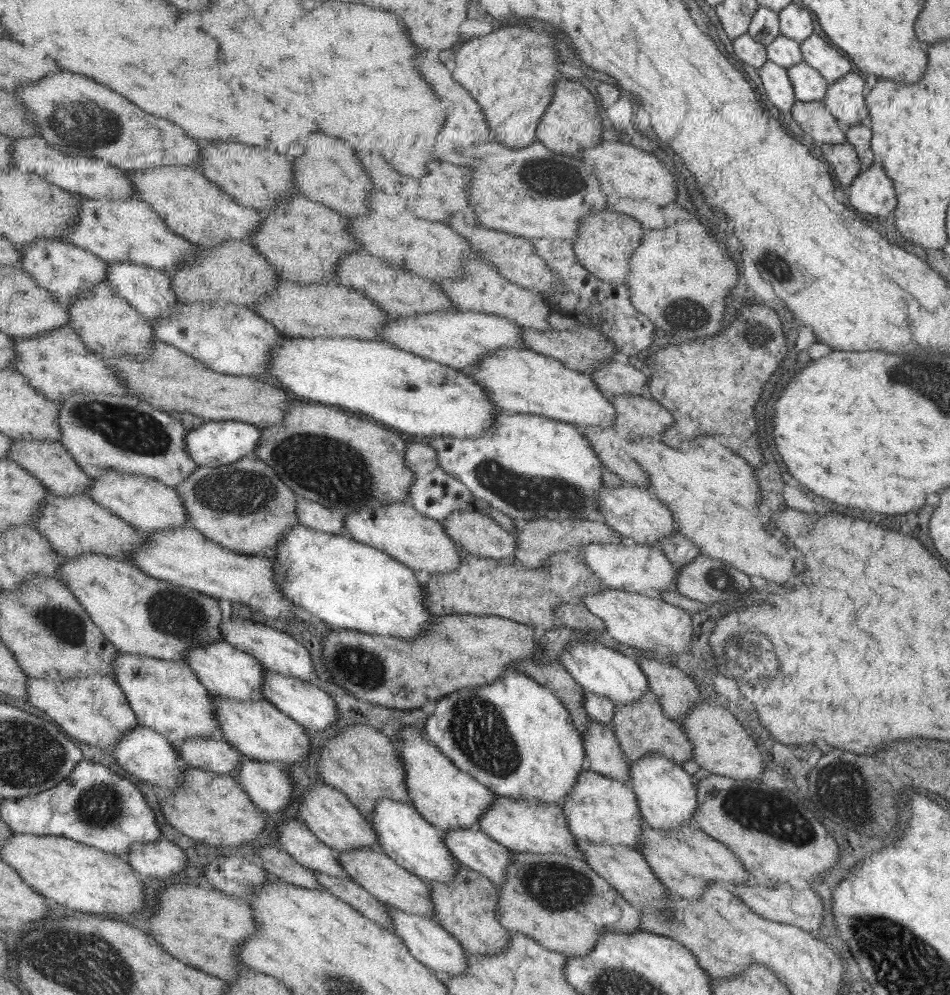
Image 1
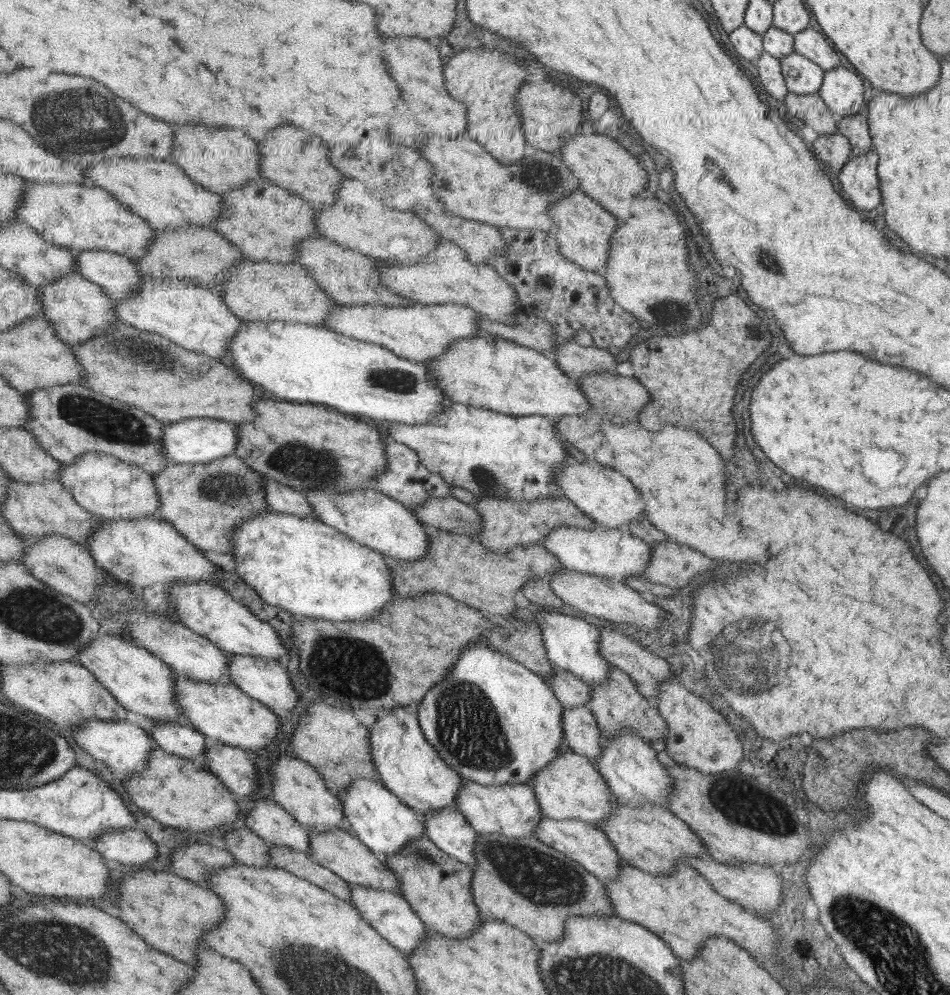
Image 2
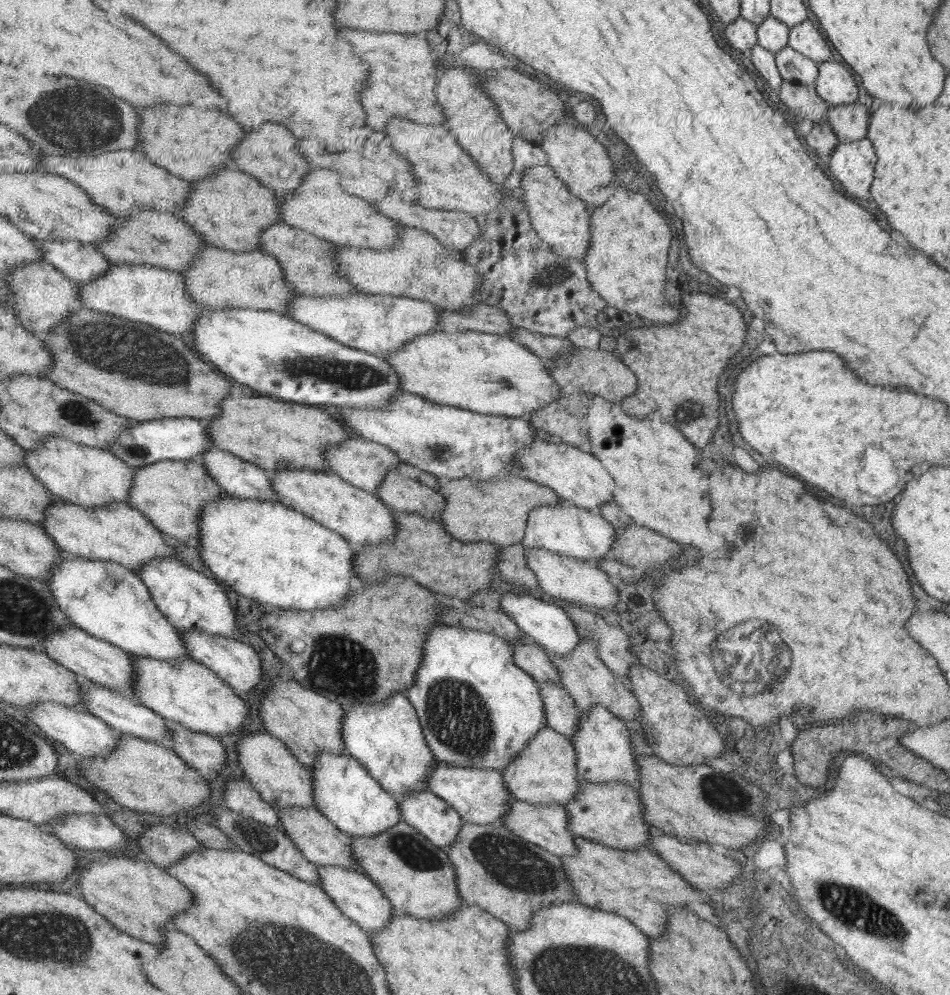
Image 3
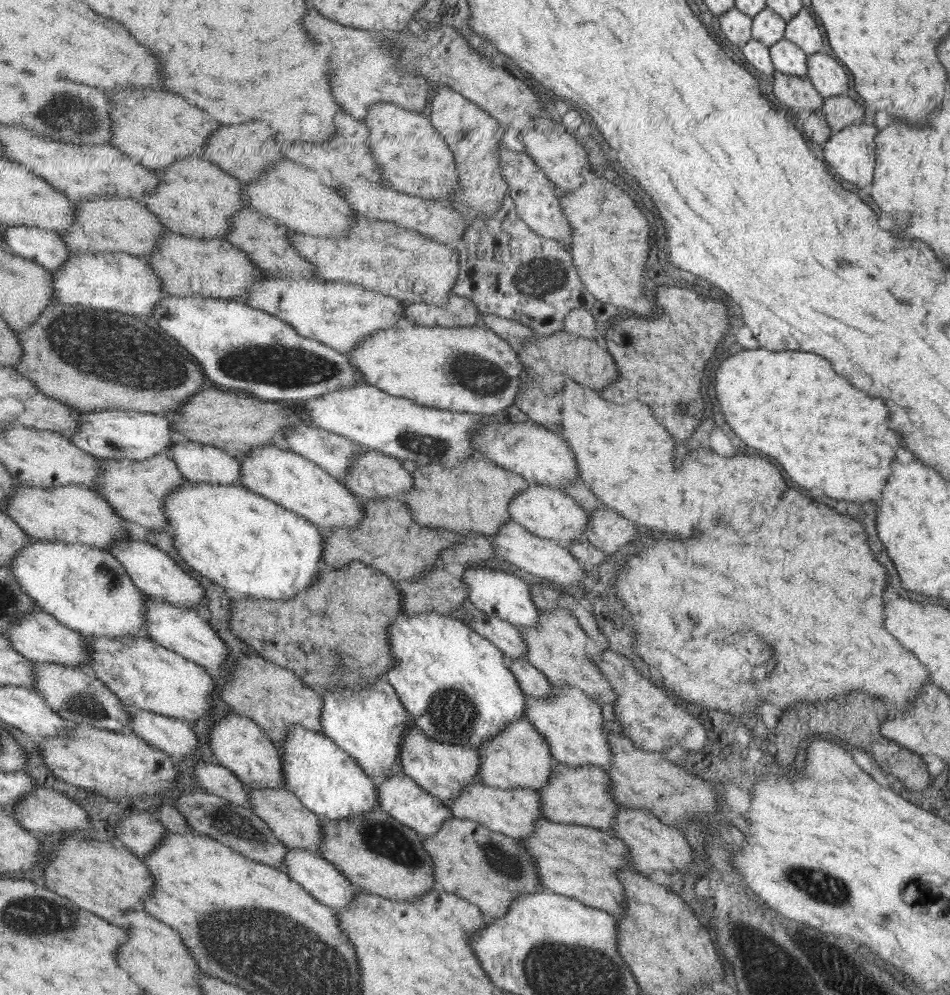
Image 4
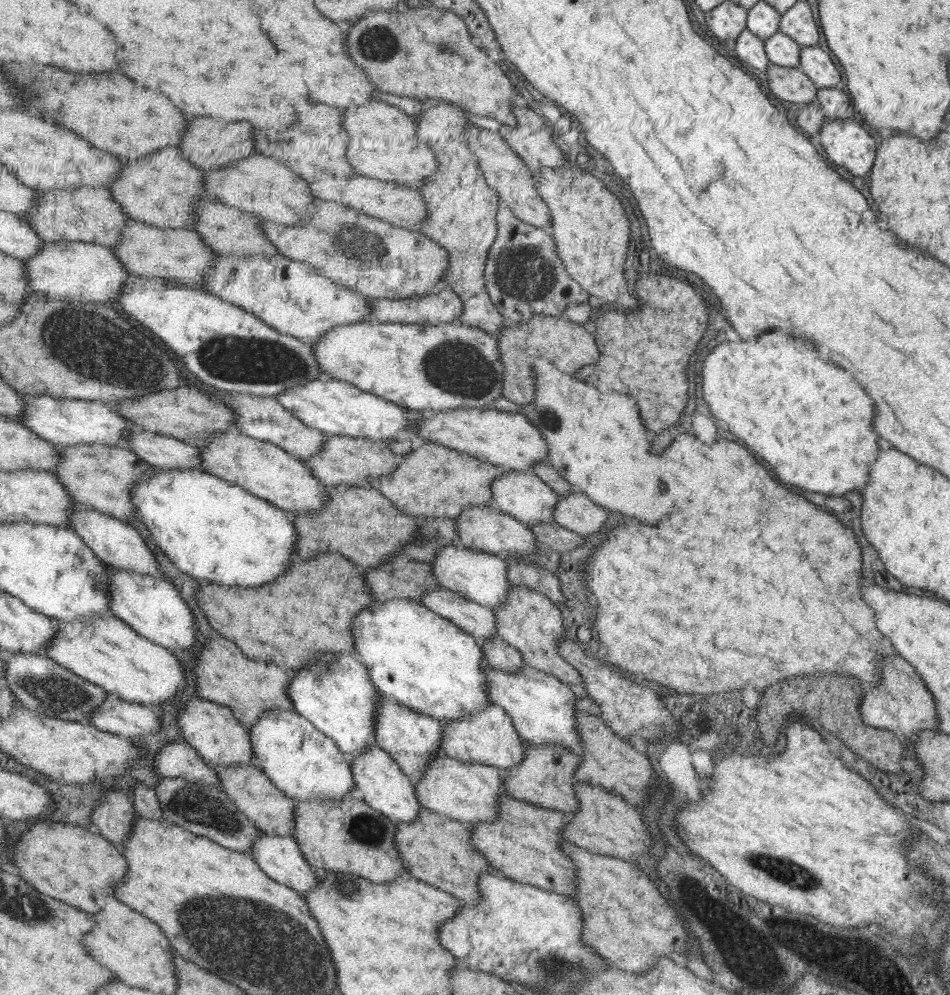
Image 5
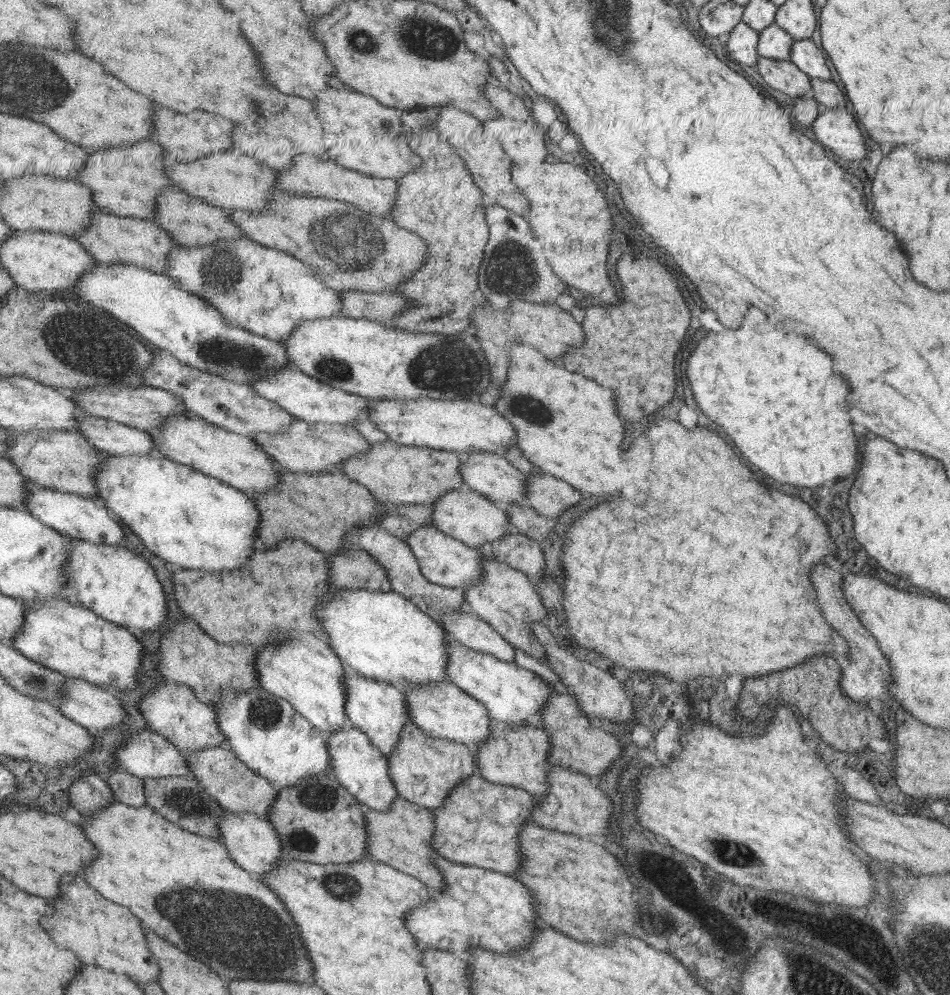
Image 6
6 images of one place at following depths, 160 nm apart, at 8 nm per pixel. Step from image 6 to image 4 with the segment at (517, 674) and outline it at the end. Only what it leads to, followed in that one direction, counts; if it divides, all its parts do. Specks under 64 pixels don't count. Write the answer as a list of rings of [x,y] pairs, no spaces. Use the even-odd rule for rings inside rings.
[[[566,684],[561,688],[552,687],[550,696],[546,696],[546,698],[531,698],[525,695],[525,699],[527,705],[523,716],[536,727],[539,734],[543,735],[545,744],[547,744],[549,752],[556,763],[560,762],[567,766],[586,766],[591,764],[600,768],[609,766],[612,754],[609,750],[605,729],[601,725],[602,716],[599,702],[586,695],[584,691]]]

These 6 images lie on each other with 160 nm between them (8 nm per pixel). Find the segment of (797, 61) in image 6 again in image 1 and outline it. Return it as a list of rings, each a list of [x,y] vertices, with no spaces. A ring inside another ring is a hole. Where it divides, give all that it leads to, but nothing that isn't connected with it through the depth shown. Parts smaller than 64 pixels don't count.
[[[855,70],[828,85],[822,102],[842,128],[866,122],[868,110],[861,94],[863,88],[864,76]]]

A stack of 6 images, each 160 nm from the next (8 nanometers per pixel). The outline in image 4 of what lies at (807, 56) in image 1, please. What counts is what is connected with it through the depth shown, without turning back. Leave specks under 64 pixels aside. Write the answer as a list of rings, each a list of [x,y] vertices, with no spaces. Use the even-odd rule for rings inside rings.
[[[803,8],[786,22],[782,37],[796,44],[806,55],[822,52],[823,36],[819,26]]]

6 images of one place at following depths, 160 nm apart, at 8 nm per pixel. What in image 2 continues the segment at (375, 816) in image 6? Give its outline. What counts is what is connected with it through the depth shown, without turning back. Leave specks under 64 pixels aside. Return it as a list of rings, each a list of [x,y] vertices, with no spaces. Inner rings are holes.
[[[480,834],[474,846],[474,857],[476,865],[472,869],[471,893],[481,916],[517,927],[538,943],[560,940],[564,936],[564,926],[569,916],[603,912],[609,912],[608,916],[615,915],[612,904],[607,904],[608,894],[596,875],[589,874],[580,863],[573,862],[568,855],[561,854],[535,838],[515,839],[504,834]]]

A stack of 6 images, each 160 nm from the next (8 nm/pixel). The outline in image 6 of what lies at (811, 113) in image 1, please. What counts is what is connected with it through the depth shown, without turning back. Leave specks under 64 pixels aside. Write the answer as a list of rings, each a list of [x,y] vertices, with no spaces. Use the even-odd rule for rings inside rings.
[[[759,56],[754,68],[767,83],[766,86],[778,90],[789,97],[810,94],[810,77],[803,74],[791,61]]]

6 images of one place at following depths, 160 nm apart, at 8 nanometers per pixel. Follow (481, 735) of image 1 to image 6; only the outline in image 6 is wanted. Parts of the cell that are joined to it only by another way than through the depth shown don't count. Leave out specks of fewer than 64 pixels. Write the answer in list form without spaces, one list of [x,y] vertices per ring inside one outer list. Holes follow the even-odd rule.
[[[330,587],[317,603],[315,618],[321,625],[320,637],[325,639],[340,661],[355,670],[357,675],[391,685],[401,685],[404,681],[414,684],[447,681],[445,665],[448,663],[448,650],[444,642],[448,642],[449,636],[444,634],[444,628],[438,622],[429,618],[410,598],[390,589],[371,591]]]

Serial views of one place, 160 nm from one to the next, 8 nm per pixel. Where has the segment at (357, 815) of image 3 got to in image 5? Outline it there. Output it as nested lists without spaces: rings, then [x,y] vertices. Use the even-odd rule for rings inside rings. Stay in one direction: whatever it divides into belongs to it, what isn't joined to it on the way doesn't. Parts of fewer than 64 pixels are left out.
[[[273,708],[262,712],[260,718],[255,724],[248,727],[250,730],[249,742],[252,744],[252,764],[268,775],[273,786],[283,791],[289,798],[302,800],[322,800],[331,798],[332,800],[341,800],[346,794],[356,796],[356,782],[352,779],[352,762],[349,757],[337,748],[333,740],[326,736],[322,731],[297,714],[295,710],[281,710]]]

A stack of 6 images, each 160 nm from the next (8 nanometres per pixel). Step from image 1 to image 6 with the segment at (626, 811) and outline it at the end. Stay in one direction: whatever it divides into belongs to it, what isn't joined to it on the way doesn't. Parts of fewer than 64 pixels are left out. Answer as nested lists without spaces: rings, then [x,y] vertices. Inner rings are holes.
[[[404,681],[401,686],[411,722],[433,738],[445,738],[445,741],[451,743],[474,747],[483,743],[490,735],[492,720],[488,717],[488,710],[455,684],[449,681],[426,682],[426,684]]]

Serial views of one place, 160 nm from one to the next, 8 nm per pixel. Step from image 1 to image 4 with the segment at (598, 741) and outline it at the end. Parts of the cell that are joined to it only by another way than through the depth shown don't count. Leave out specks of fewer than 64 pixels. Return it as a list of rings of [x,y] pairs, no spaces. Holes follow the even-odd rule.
[[[525,657],[507,659],[507,666],[526,696],[531,698],[546,698],[546,696],[550,696],[553,686],[539,670],[536,670],[535,667],[528,663]]]

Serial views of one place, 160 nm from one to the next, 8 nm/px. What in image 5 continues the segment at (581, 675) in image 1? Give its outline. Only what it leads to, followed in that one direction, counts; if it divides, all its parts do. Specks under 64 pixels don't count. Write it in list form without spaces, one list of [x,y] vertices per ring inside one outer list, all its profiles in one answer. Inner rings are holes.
[[[454,543],[440,548],[437,557],[430,564],[433,576],[441,588],[450,590],[471,602],[492,610],[499,607],[508,597],[507,566],[502,556],[467,549],[461,544]]]

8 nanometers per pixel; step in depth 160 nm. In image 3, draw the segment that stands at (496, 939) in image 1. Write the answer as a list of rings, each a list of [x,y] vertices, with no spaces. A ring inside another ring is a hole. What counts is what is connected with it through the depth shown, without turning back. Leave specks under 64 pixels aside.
[[[403,820],[377,836],[352,838],[352,855],[362,868],[361,873],[376,883],[392,903],[393,913],[415,918],[448,918],[463,904],[456,889],[456,871],[448,855]]]

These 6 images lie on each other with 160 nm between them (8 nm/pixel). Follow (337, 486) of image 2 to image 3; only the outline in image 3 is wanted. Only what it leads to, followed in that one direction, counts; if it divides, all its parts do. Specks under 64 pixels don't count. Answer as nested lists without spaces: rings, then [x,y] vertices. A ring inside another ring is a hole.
[[[229,395],[220,403],[220,414],[207,424],[213,447],[270,471],[282,464],[303,470],[329,471],[324,459],[326,446],[341,444],[350,439],[345,425],[341,425],[319,407],[287,403],[272,397]]]

